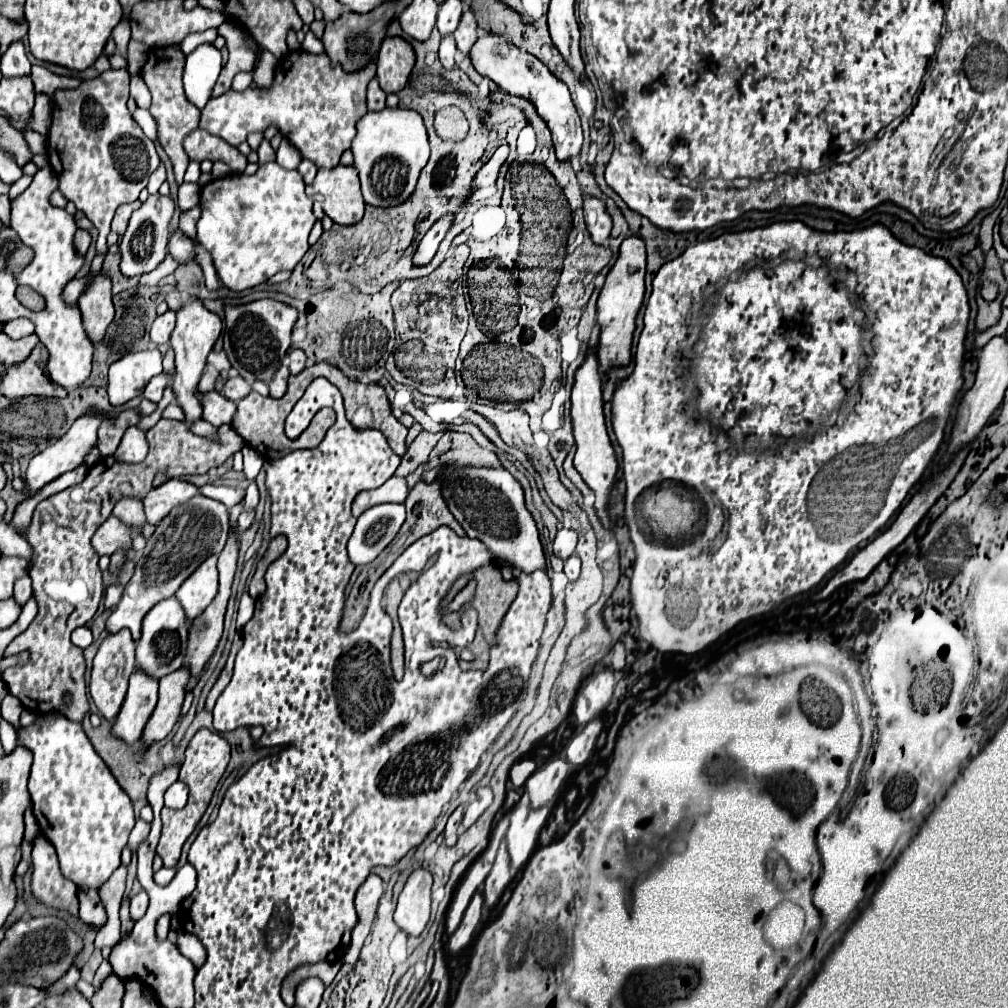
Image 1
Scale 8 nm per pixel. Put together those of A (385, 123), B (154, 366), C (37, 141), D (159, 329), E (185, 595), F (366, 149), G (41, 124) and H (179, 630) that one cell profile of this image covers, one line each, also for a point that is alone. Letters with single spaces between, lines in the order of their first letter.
A F
B
C
D
E
G
H

